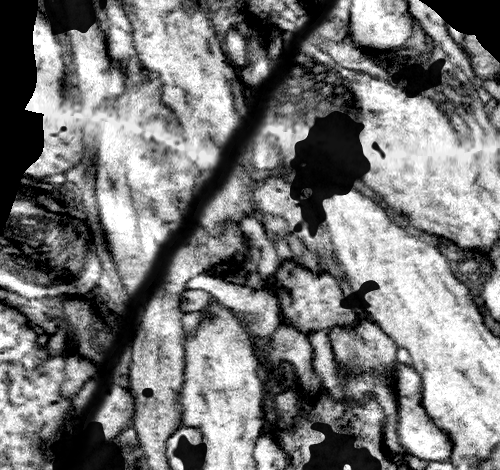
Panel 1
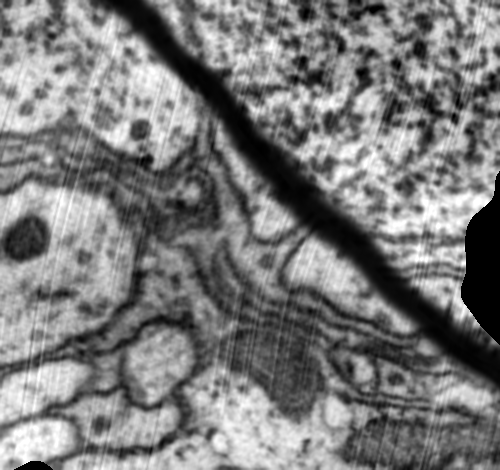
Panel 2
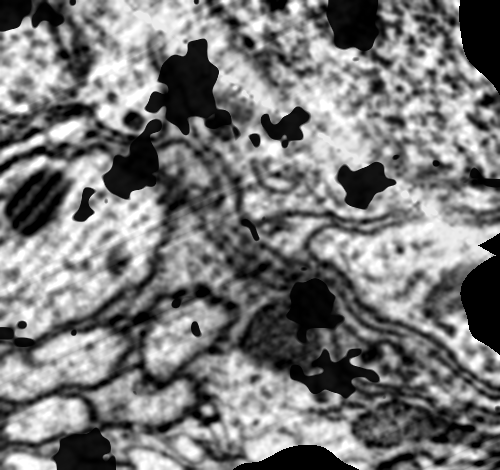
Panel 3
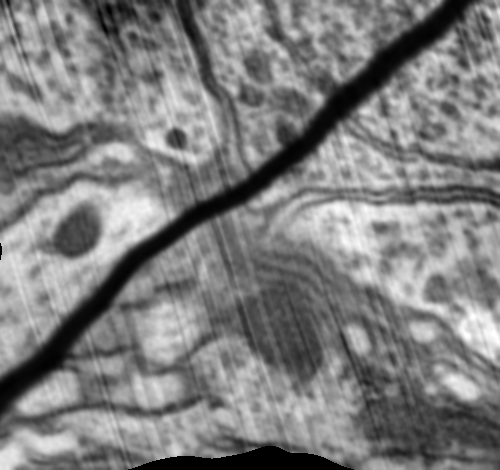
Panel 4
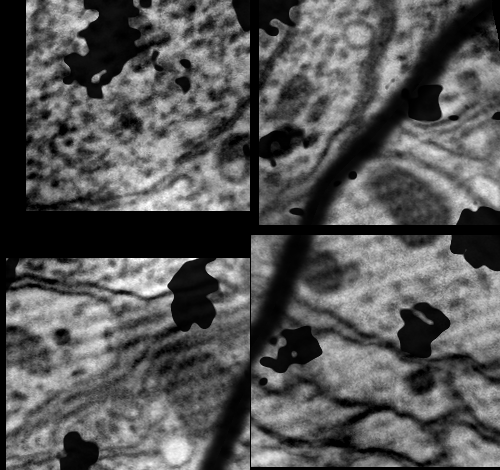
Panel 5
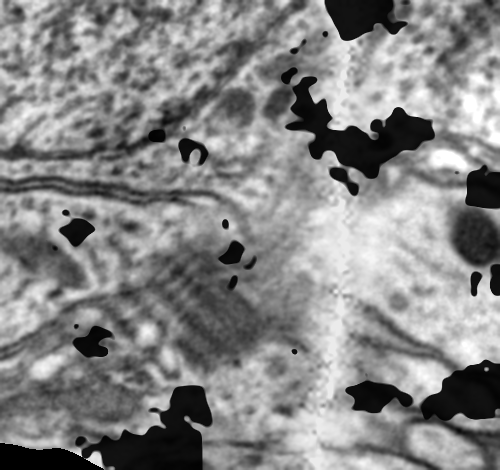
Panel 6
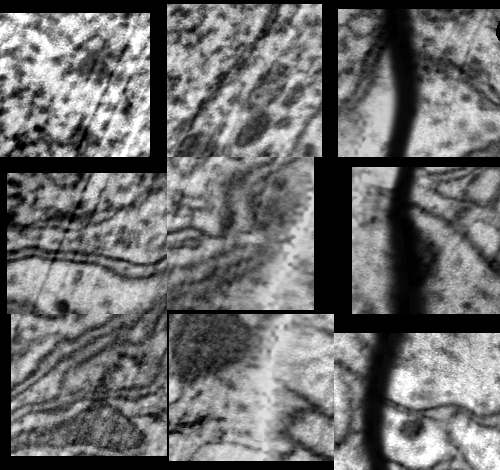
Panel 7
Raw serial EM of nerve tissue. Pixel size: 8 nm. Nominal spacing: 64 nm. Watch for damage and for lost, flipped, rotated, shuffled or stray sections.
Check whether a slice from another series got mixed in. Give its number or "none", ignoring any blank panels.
1

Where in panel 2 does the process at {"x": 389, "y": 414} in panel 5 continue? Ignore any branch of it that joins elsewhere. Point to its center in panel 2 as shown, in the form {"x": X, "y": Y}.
{"x": 24, "y": 447}

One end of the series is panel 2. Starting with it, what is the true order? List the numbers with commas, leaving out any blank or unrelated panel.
2, 4, 6, 3, 7, 5

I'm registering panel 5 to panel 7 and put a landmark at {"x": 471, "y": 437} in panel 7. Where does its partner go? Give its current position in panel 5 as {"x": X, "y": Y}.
{"x": 478, "y": 390}

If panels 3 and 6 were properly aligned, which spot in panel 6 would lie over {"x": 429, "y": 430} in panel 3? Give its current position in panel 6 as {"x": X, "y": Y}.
{"x": 58, "y": 397}

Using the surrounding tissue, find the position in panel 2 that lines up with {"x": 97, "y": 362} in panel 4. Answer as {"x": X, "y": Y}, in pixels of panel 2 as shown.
{"x": 98, "y": 404}

